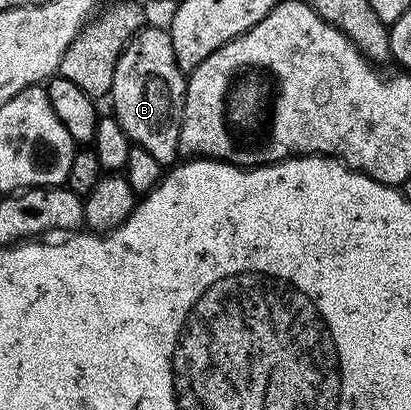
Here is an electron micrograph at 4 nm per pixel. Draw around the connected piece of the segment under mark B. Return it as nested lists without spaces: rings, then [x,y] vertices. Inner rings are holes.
[[[165,27],[139,29],[116,62],[108,95],[110,100],[114,99],[112,115],[124,126],[124,134],[128,134],[131,145],[148,150],[163,166],[173,165],[180,156],[178,143],[187,79],[187,73],[182,72],[176,62],[172,38]]]

